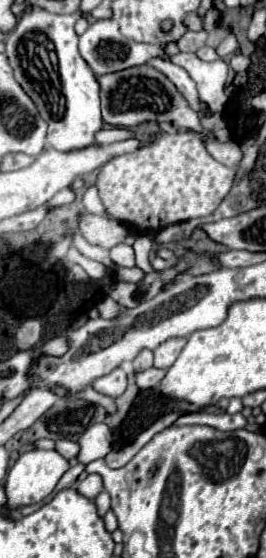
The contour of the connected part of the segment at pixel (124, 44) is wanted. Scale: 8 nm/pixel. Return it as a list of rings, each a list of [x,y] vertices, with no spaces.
[[[95,20],[85,30],[85,34],[79,36],[79,52],[97,76],[109,74],[109,72],[119,72],[119,70],[125,70],[131,66],[141,66],[141,64],[147,64],[153,56],[161,56],[161,50],[155,44],[137,44],[137,42],[125,38],[119,32],[119,26],[115,20]]]

